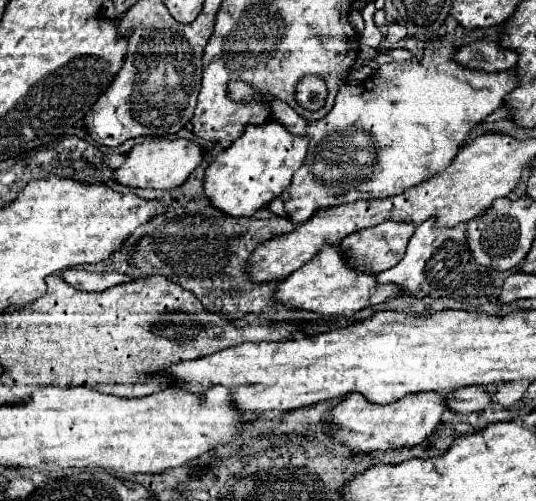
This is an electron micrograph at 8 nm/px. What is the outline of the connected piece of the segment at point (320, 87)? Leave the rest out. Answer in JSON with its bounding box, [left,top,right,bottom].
[295,75,327,111]

